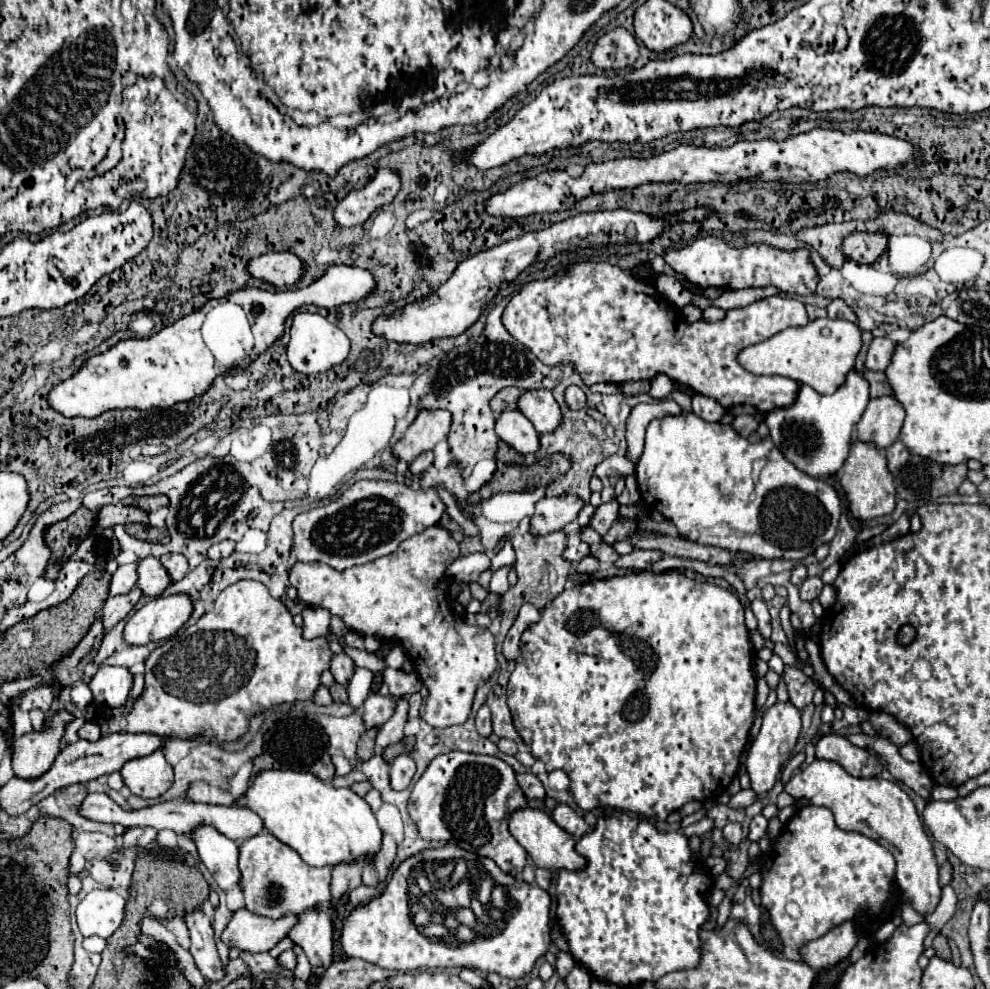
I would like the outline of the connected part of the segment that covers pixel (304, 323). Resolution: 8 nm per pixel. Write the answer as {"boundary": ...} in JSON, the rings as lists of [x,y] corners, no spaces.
{"boundary":[[[298,312],[292,320],[290,342],[288,342],[286,352],[288,352],[288,362],[296,372],[318,374],[318,372],[326,372],[332,366],[344,362],[344,358],[350,352],[350,340],[346,338],[346,334],[336,324],[328,322],[320,314]]]}

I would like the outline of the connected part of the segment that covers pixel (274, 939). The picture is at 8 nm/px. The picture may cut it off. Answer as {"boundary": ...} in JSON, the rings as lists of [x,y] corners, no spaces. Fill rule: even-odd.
{"boundary":[[[246,908],[236,910],[220,934],[220,940],[228,948],[240,948],[246,952],[268,952],[274,948],[286,932],[294,926],[296,918],[272,920],[266,916],[256,916]]]}

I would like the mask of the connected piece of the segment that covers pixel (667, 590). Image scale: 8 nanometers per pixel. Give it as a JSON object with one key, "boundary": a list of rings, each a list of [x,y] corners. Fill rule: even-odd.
{"boundary":[[[630,574],[630,576],[612,576],[594,582],[586,582],[584,586],[574,586],[558,594],[548,608],[542,610],[540,622],[532,624],[522,634],[522,656],[510,676],[508,682],[508,706],[512,712],[514,726],[530,746],[532,756],[546,764],[546,770],[552,772],[556,768],[564,770],[570,778],[570,792],[576,804],[582,810],[594,808],[618,808],[624,812],[644,814],[658,820],[666,820],[668,814],[680,810],[686,802],[698,800],[716,800],[730,786],[738,764],[740,754],[748,742],[748,732],[754,718],[754,698],[756,698],[756,676],[754,676],[754,646],[750,642],[750,634],[744,624],[744,606],[738,596],[710,582],[696,582],[686,578],[684,574]],[[600,630],[606,630],[606,650],[604,636]],[[600,652],[612,652],[612,662],[602,660]]]}

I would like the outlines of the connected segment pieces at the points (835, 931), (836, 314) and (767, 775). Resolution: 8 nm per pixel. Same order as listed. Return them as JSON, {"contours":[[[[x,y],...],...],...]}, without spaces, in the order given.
{"contours":[[[[842,922],[840,926],[832,928],[824,938],[818,938],[816,942],[810,942],[808,946],[804,946],[802,954],[808,966],[812,968],[828,968],[834,966],[836,962],[840,962],[842,958],[846,958],[850,954],[850,950],[854,948],[858,940],[856,928],[854,924]]],[[[832,300],[826,310],[828,310],[828,318],[842,318],[848,322],[858,322],[858,316],[844,300]]],[[[776,702],[772,708],[764,712],[760,734],[756,742],[752,742],[748,758],[746,758],[746,770],[750,774],[752,790],[758,794],[758,798],[764,798],[764,794],[774,786],[782,764],[788,762],[796,746],[798,736],[800,736],[800,710],[796,710],[790,702]]]]}

